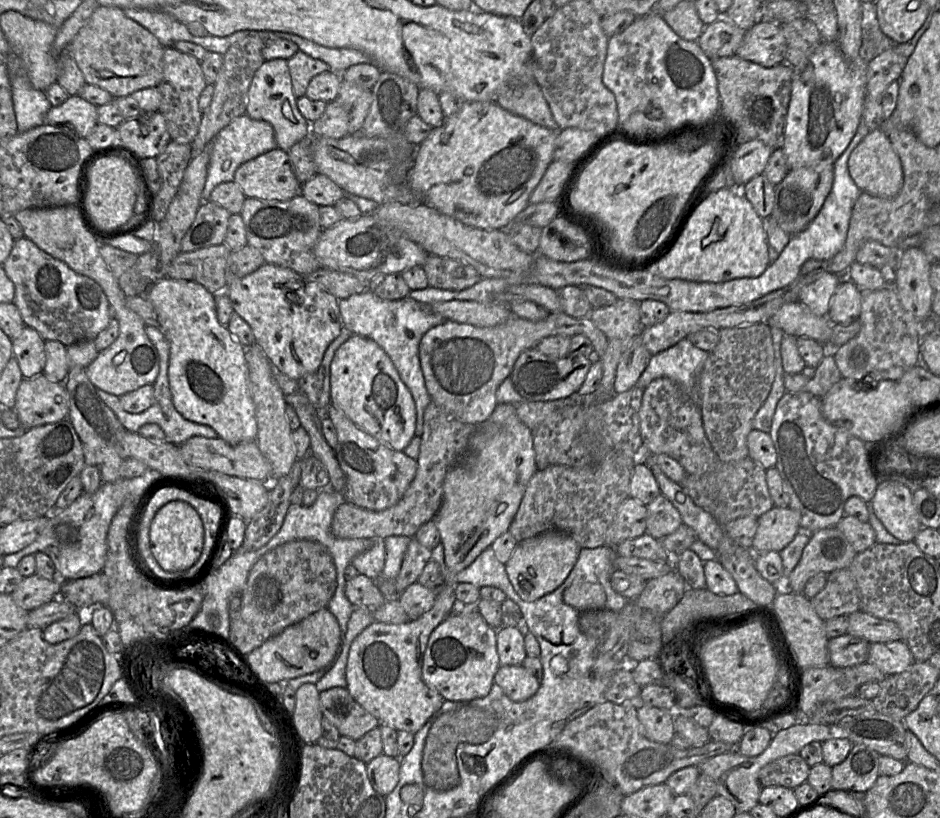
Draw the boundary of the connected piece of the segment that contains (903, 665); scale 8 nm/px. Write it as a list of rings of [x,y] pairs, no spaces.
[[[903,640],[893,642],[870,643],[868,663],[878,667],[885,675],[902,673],[915,660]]]

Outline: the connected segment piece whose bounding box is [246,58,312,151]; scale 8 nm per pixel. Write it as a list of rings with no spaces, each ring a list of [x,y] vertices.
[[[285,59],[265,61],[256,71],[248,90],[246,115],[270,123],[274,129],[277,147],[285,151],[312,135],[311,124],[297,107],[297,97],[293,92],[288,63]]]

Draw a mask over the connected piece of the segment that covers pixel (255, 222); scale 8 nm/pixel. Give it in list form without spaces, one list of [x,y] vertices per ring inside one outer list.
[[[301,193],[285,201],[246,197],[240,215],[247,244],[256,248],[266,263],[290,268],[304,276],[322,268],[314,254],[314,246],[323,230],[319,206]]]

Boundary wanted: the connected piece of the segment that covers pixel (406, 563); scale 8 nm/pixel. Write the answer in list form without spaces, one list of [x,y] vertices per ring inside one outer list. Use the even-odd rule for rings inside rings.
[[[414,537],[410,539],[400,572],[395,579],[395,587],[401,594],[409,585],[416,582],[424,566],[431,559],[431,550],[422,546]]]

